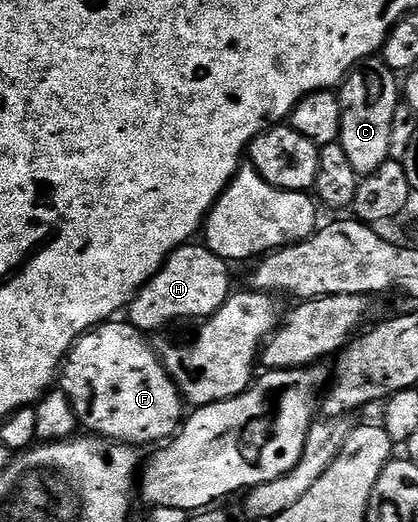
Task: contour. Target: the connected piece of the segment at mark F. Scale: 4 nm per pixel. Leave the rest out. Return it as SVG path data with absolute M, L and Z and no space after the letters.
M105 322L87 332L68 351L58 377L58 388L70 398L74 414L89 433L115 440L117 444L156 444L167 442L180 431L185 419L186 401L180 395L172 376L164 368L157 349L148 345L149 337L134 325L121 322Z

